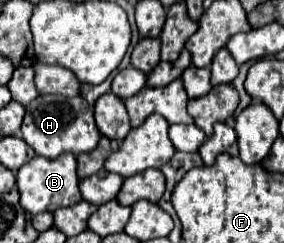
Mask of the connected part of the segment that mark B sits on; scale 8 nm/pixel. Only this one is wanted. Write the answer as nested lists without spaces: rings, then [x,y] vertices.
[[[61,154],[53,160],[47,160],[43,156],[35,156],[31,162],[19,168],[17,172],[17,188],[21,194],[21,206],[29,214],[41,214],[41,212],[55,212],[63,206],[73,206],[81,202],[79,192],[79,176],[77,176],[77,160],[73,154]]]

